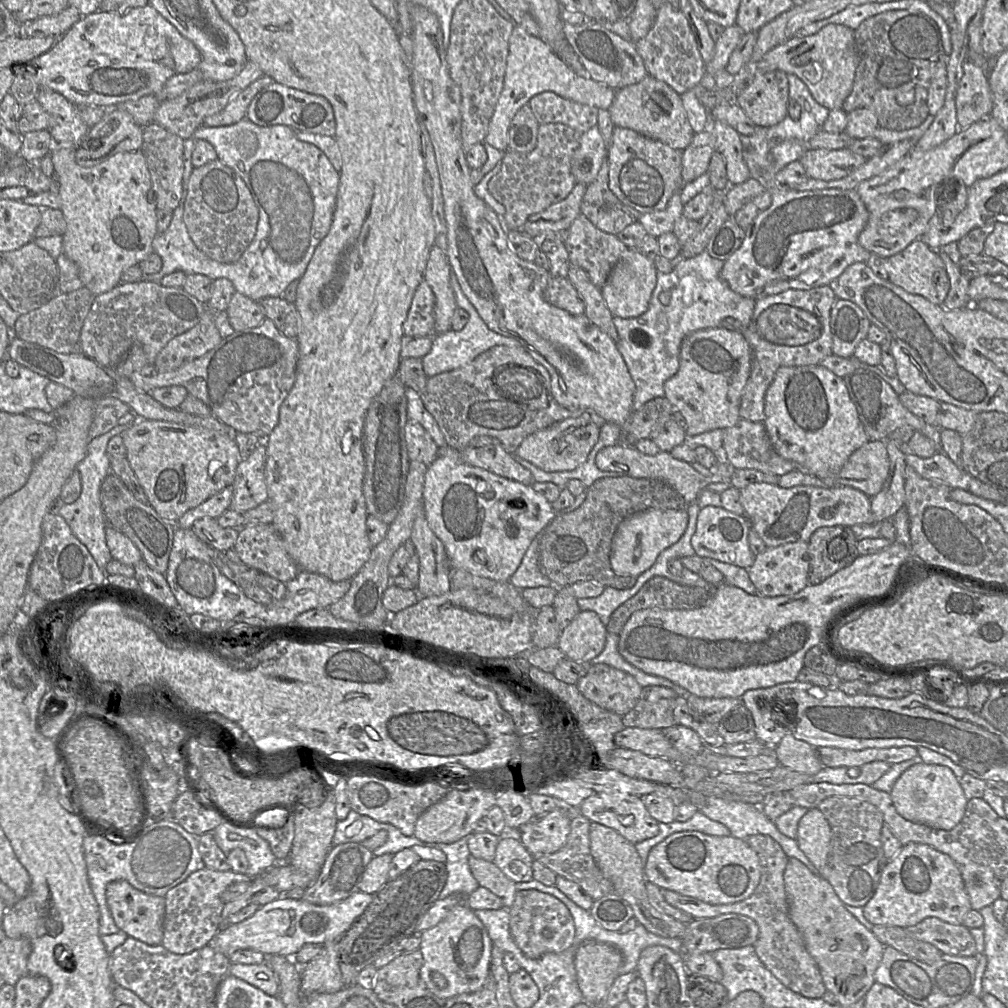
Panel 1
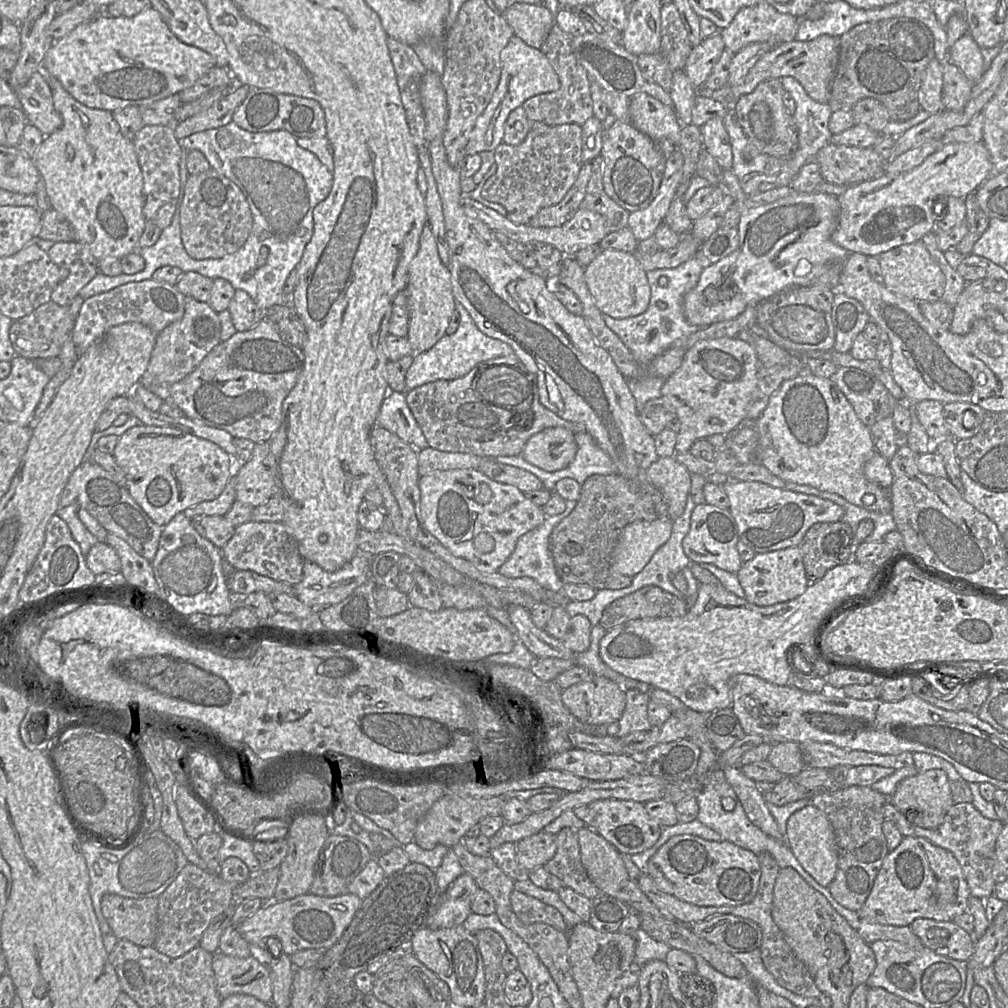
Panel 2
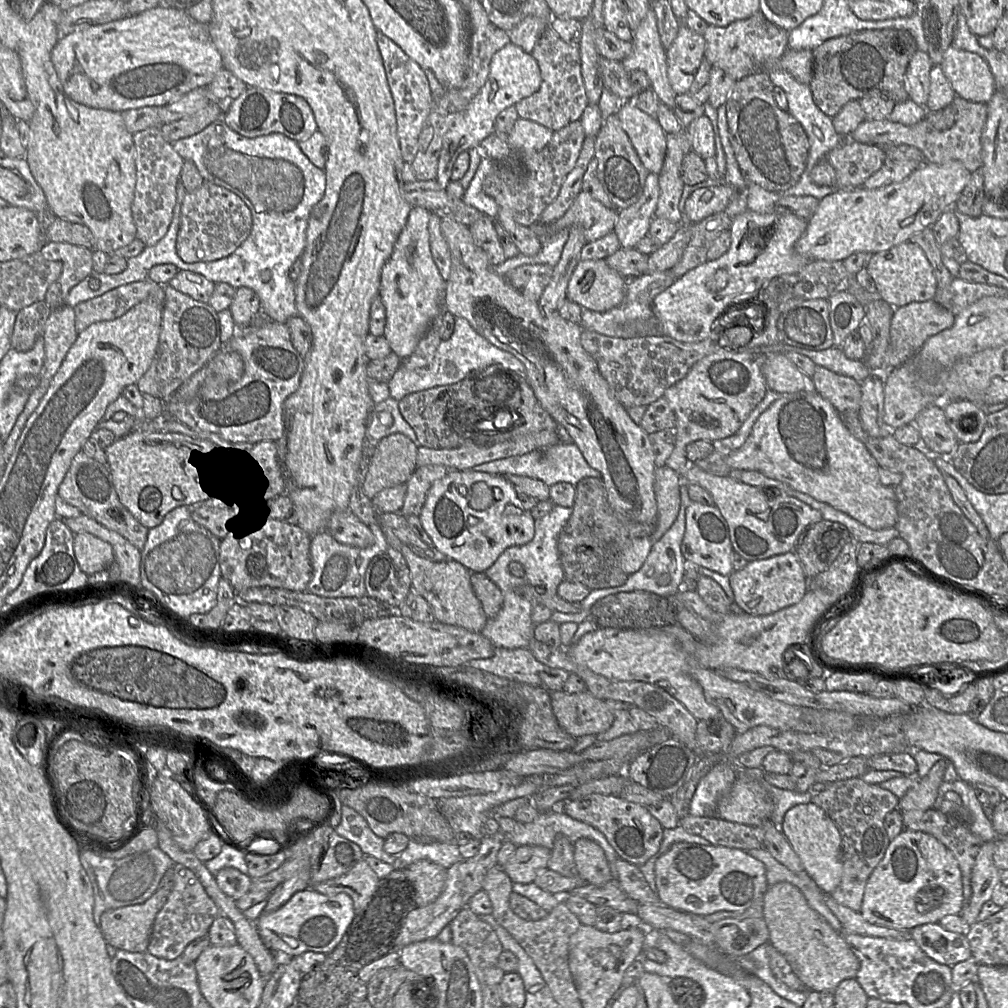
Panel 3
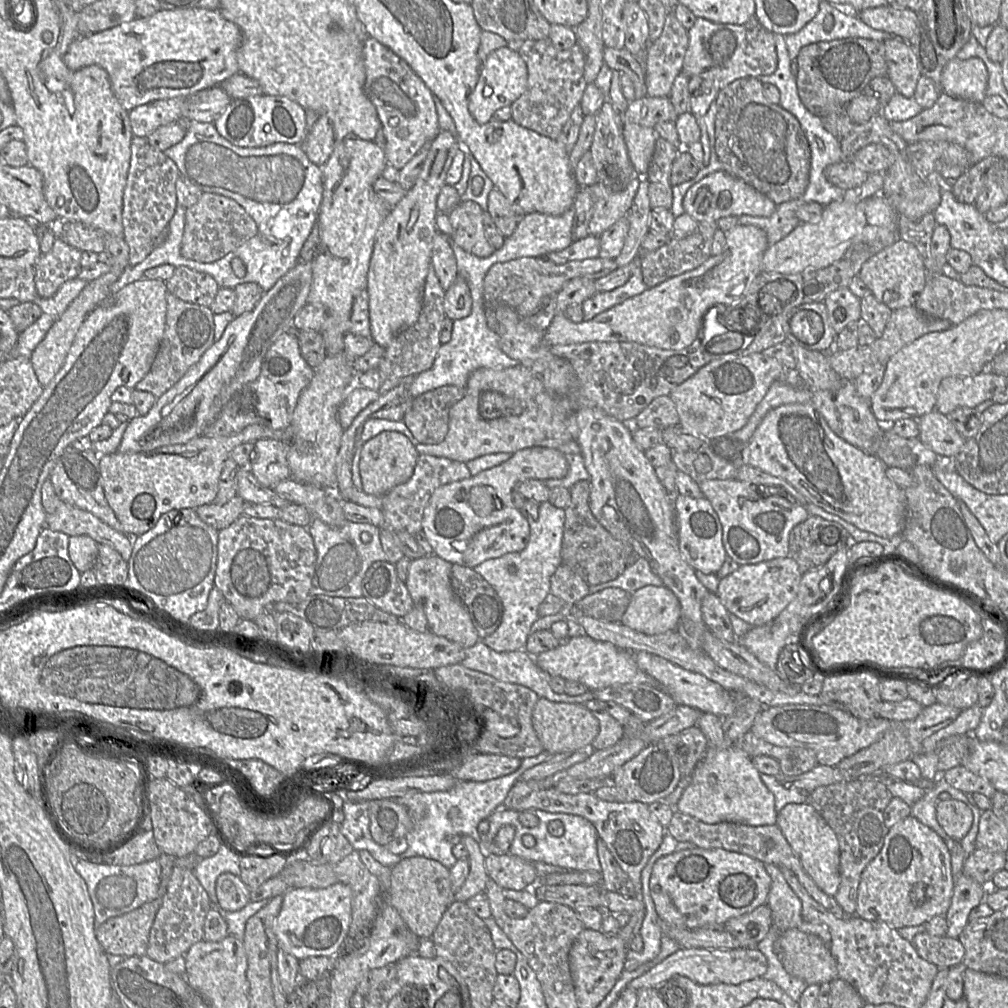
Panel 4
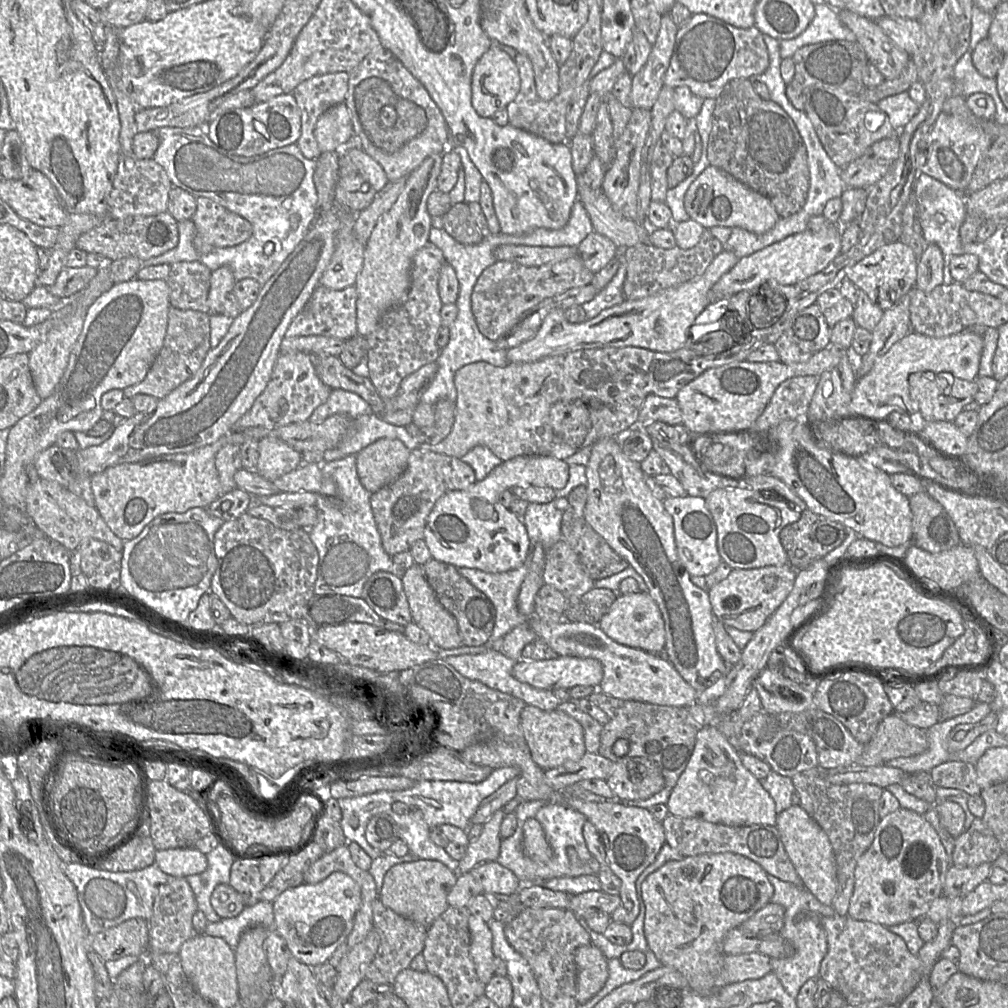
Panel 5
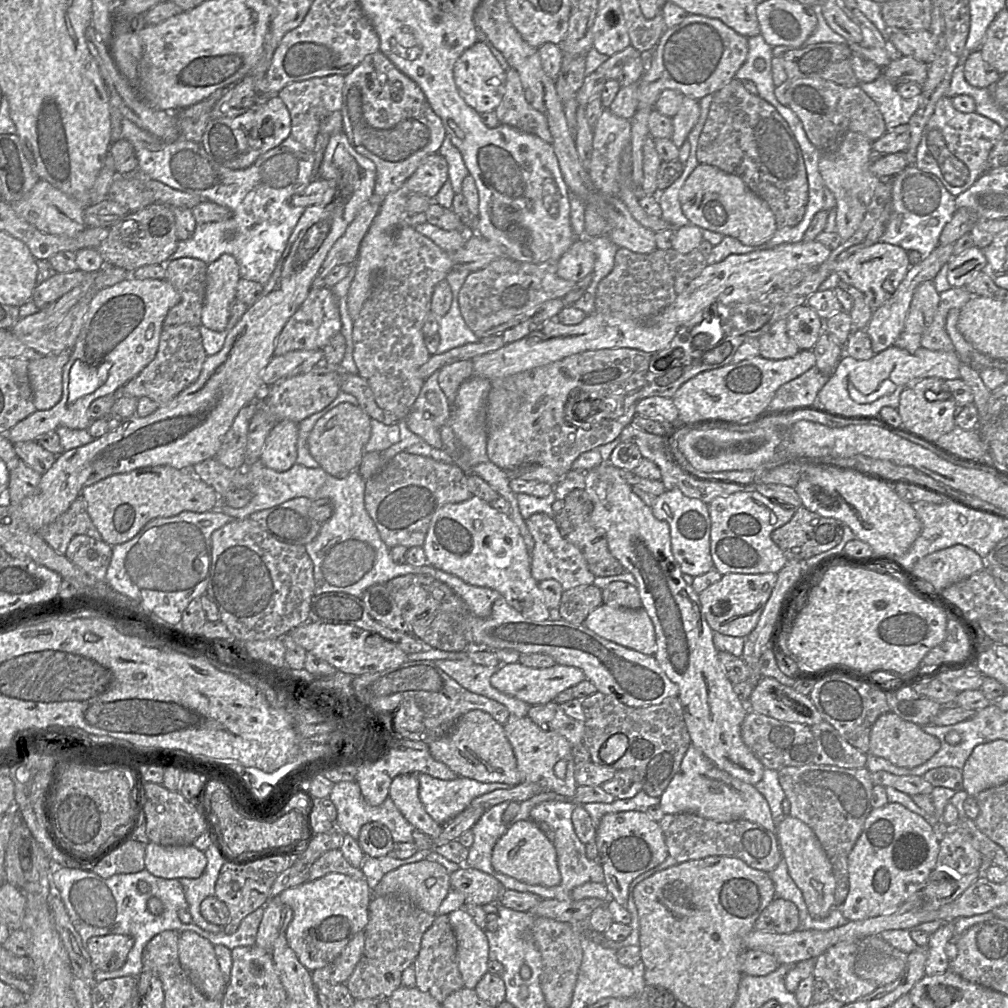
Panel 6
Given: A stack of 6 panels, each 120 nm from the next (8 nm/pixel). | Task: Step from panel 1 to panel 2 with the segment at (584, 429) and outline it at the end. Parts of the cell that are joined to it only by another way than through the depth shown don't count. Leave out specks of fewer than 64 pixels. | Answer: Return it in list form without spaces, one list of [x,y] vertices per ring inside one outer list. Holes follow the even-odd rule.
[[[564,427],[546,428],[526,442],[521,456],[548,472],[567,467],[575,458],[578,446],[575,434]]]

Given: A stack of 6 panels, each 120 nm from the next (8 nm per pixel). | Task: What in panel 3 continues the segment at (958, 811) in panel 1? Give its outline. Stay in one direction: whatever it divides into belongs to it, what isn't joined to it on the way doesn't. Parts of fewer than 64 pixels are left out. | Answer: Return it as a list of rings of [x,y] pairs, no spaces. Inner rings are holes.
[[[946,759],[937,761],[927,773],[899,800],[898,809],[901,811],[931,809],[937,799],[938,790],[944,781]]]

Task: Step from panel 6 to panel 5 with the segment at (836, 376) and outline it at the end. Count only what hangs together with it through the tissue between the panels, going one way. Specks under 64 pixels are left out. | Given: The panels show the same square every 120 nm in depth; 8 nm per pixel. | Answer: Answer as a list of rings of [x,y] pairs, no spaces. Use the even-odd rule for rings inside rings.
[[[963,330],[942,338],[933,338],[910,331],[876,360],[869,373],[857,379],[849,406],[850,415],[887,420],[890,413],[898,412],[909,414],[918,420],[918,404],[912,401],[909,394],[909,376],[917,372],[934,374],[948,372],[956,378],[975,381],[979,376],[983,346],[982,336],[972,330]]]

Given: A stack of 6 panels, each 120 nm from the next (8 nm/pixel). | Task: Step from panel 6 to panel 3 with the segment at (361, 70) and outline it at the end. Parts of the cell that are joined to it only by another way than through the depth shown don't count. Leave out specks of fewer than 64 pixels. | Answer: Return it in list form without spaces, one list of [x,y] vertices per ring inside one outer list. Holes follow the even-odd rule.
[[[377,31],[376,41],[394,101],[401,154],[404,162],[411,164],[418,152],[419,136],[433,107],[433,96],[425,71],[420,65],[379,31]]]

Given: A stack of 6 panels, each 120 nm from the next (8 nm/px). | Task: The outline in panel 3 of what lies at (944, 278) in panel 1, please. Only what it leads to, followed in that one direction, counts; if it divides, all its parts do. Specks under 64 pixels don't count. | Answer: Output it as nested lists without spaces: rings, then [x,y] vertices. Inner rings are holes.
[[[910,240],[872,254],[866,268],[876,284],[878,296],[894,308],[933,300],[935,296],[937,280],[933,268],[923,249]]]

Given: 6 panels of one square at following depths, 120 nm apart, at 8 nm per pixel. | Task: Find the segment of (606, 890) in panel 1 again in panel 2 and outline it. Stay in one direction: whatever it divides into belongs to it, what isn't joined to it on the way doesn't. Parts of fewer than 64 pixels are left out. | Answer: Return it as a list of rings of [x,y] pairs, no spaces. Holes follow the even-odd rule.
[[[565,827],[556,834],[556,853],[544,867],[558,877],[564,886],[593,900],[601,892],[591,881],[582,865],[578,831],[574,827]]]

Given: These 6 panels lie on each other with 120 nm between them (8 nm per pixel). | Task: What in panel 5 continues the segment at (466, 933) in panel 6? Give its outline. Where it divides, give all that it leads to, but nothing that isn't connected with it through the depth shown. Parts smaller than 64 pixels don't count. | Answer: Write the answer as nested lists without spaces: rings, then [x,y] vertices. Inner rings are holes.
[[[470,915],[468,924],[470,931],[470,955],[478,978],[486,985],[495,975],[492,933],[486,922],[479,916]]]

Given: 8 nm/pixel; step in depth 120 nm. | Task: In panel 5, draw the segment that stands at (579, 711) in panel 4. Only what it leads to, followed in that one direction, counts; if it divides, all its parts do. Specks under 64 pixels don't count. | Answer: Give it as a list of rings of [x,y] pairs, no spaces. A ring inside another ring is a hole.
[[[526,705],[520,714],[520,726],[532,760],[544,771],[567,762],[577,762],[587,752],[582,725],[573,717],[557,709],[544,711],[532,705]]]

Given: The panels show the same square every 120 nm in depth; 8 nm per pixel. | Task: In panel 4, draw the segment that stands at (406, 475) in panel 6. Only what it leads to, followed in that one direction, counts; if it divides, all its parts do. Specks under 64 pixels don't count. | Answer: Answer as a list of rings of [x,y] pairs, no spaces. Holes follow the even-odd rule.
[[[427,454],[419,455],[411,478],[382,496],[380,511],[384,521],[380,529],[380,541],[387,562],[395,566],[395,564],[404,557],[401,548],[395,542],[395,534],[397,532],[407,531],[414,536],[419,531],[422,531],[424,510],[433,492],[442,485],[468,479],[471,476],[468,467],[463,462]]]

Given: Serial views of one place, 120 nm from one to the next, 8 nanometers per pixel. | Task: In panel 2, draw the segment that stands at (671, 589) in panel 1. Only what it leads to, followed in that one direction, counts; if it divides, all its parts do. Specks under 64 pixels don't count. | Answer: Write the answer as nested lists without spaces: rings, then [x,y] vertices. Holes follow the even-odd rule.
[[[649,585],[610,603],[604,609],[598,625],[609,631],[635,619],[681,617],[688,609],[689,603],[685,598]]]

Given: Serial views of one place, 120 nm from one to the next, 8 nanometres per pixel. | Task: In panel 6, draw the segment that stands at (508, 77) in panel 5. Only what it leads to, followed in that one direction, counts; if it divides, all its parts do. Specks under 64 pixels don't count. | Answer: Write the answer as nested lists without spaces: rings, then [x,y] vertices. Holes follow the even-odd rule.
[[[476,42],[457,59],[453,76],[458,91],[465,102],[479,114],[495,109],[501,103],[506,84],[506,73],[486,43]]]

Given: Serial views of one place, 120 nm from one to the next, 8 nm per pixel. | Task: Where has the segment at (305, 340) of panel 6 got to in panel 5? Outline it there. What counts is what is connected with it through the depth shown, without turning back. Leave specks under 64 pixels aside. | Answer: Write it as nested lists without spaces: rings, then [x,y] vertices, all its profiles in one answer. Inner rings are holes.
[[[318,285],[311,298],[290,323],[285,338],[319,335],[348,340],[358,335],[357,290],[355,285],[333,290]]]

